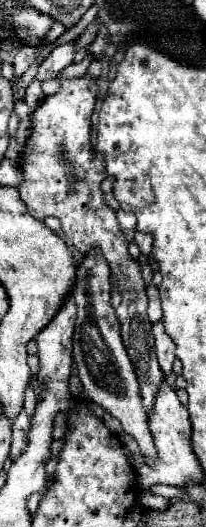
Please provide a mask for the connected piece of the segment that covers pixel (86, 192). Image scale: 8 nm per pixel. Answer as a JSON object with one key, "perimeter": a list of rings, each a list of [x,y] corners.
{"perimeter":[[[59,73],[57,81],[59,91],[47,95],[31,115],[31,135],[23,147],[23,155],[19,161],[23,169],[23,183],[19,185],[19,195],[35,219],[45,219],[49,215],[59,217],[67,241],[81,253],[87,253],[91,245],[101,247],[111,267],[111,273],[117,277],[117,283],[123,293],[123,301],[115,311],[121,323],[123,343],[127,347],[127,353],[133,361],[141,385],[143,405],[149,411],[149,407],[155,401],[163,371],[153,351],[155,339],[151,335],[151,323],[147,319],[147,295],[141,267],[129,255],[127,239],[121,231],[115,211],[107,205],[105,195],[101,191],[101,181],[107,177],[105,159],[103,155],[97,155],[97,151],[89,143],[91,113],[95,107],[99,85],[97,79],[89,75],[67,79]]]}

